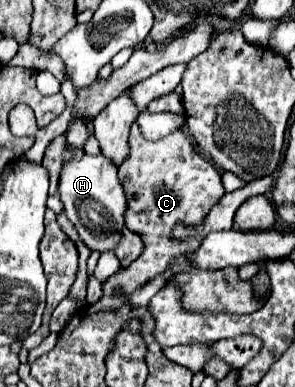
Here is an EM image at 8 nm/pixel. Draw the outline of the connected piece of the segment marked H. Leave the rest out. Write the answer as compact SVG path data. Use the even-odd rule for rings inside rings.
M83 154L77 160L65 162L61 172L59 198L65 206L67 218L73 222L89 250L107 252L117 246L117 240L121 240L121 228L125 228L127 196L121 188L117 166L109 158Z

